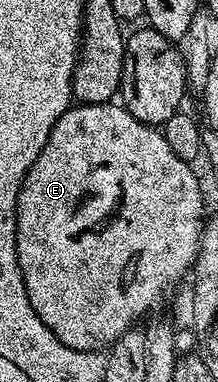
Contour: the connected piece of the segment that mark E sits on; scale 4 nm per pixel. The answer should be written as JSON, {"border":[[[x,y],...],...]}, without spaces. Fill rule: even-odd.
{"border":[[[115,101],[89,106],[76,104],[57,120],[40,155],[26,171],[24,183],[18,192],[16,238],[18,264],[22,272],[22,280],[26,284],[26,296],[30,296],[30,304],[42,320],[42,324],[46,324],[46,328],[50,328],[50,332],[54,332],[54,336],[58,336],[62,344],[75,350],[104,352],[145,317],[142,307],[134,306],[138,304],[130,304],[133,301],[132,291],[130,290],[129,294],[123,294],[123,289],[120,287],[125,270],[133,271],[131,280],[135,284],[153,292],[159,292],[171,286],[171,283],[184,272],[184,267],[188,266],[188,262],[192,261],[192,256],[196,252],[196,238],[199,234],[200,200],[197,191],[202,187],[202,182],[200,178],[193,180],[194,173],[196,170],[190,163],[179,158],[170,149],[170,144],[166,144],[163,133],[157,127],[148,126],[145,122],[139,122],[134,116],[130,116],[130,112],[123,104],[117,104]]]}

